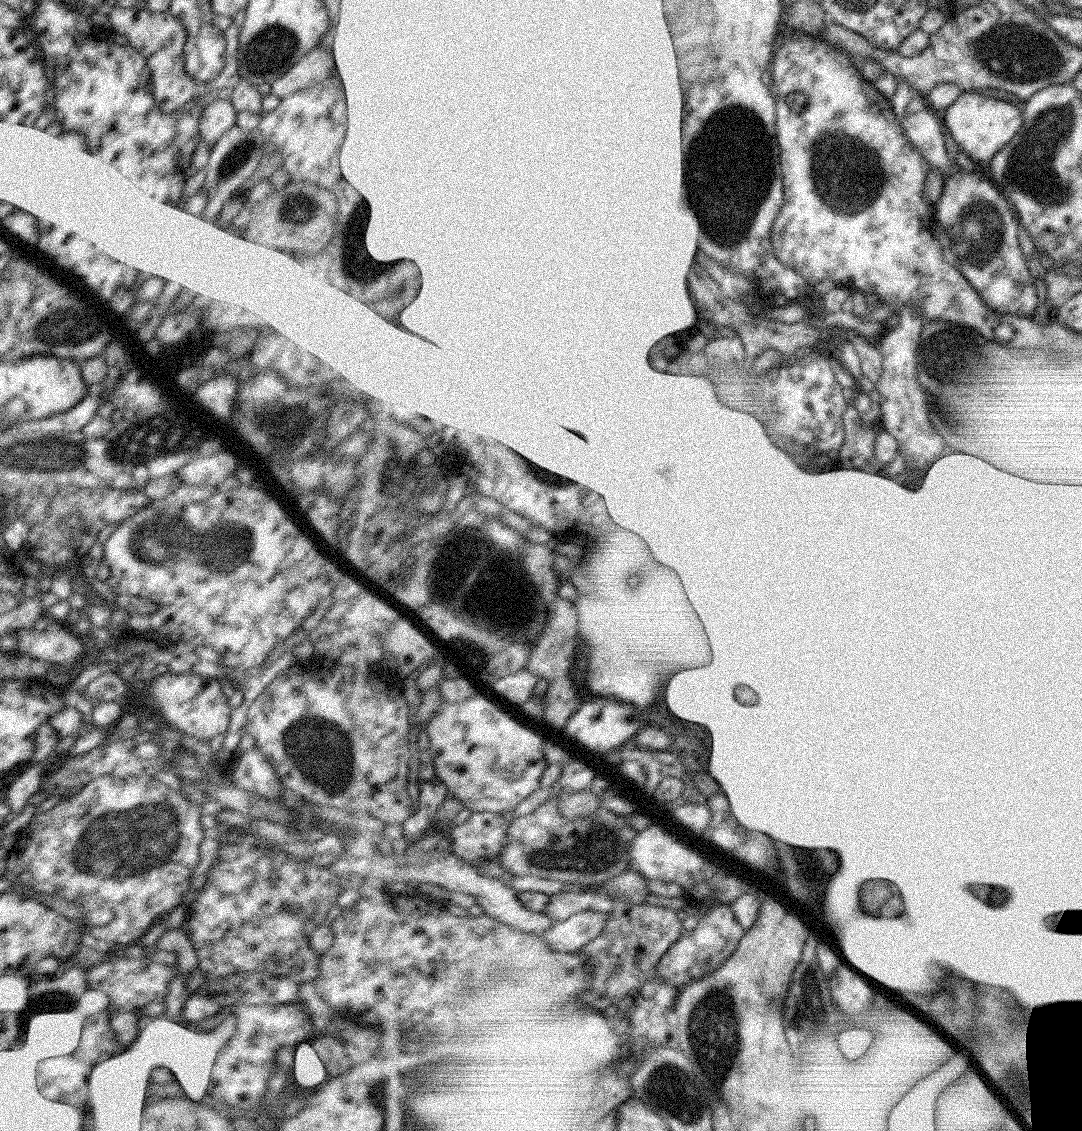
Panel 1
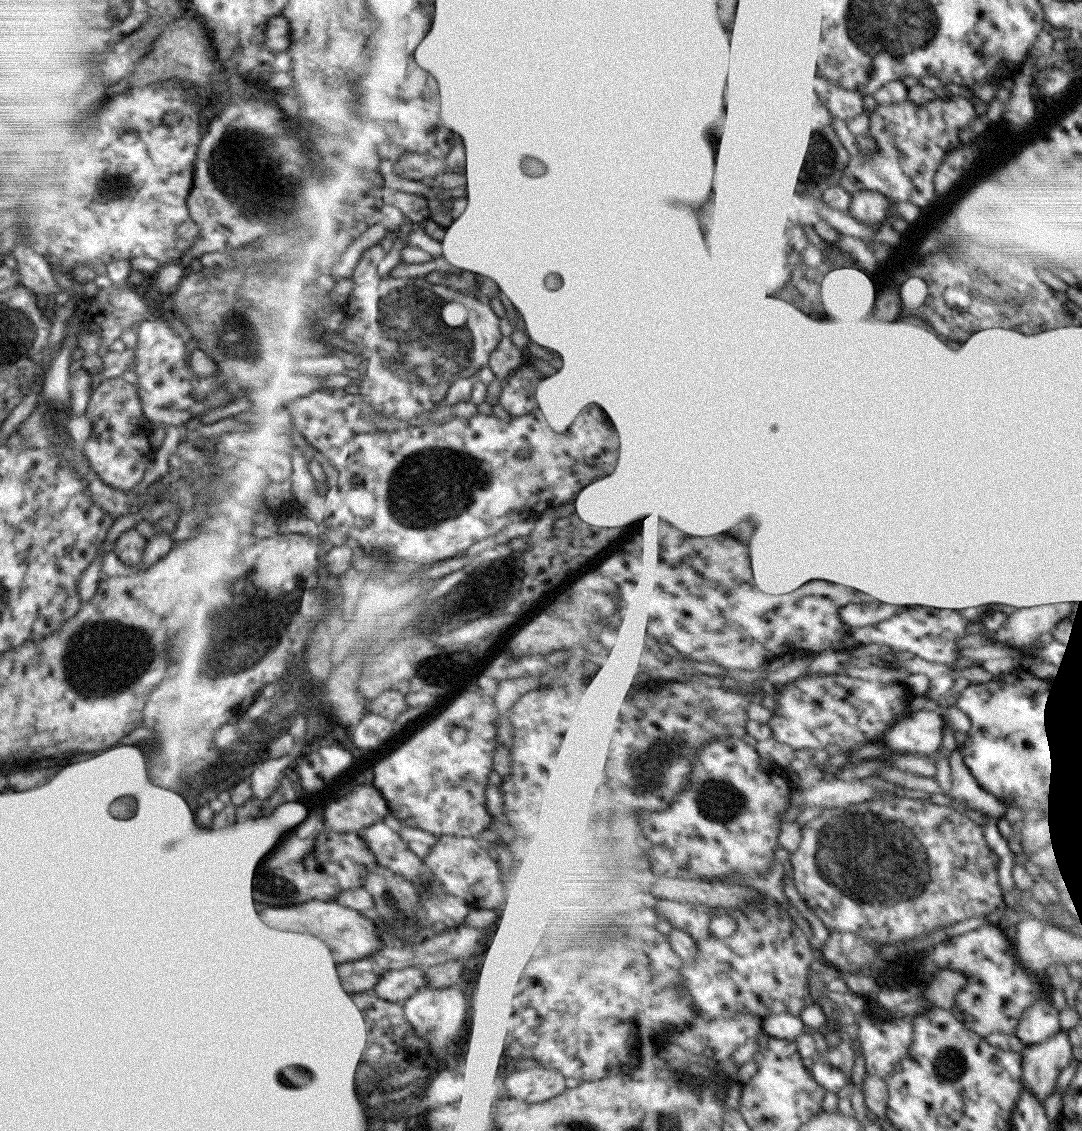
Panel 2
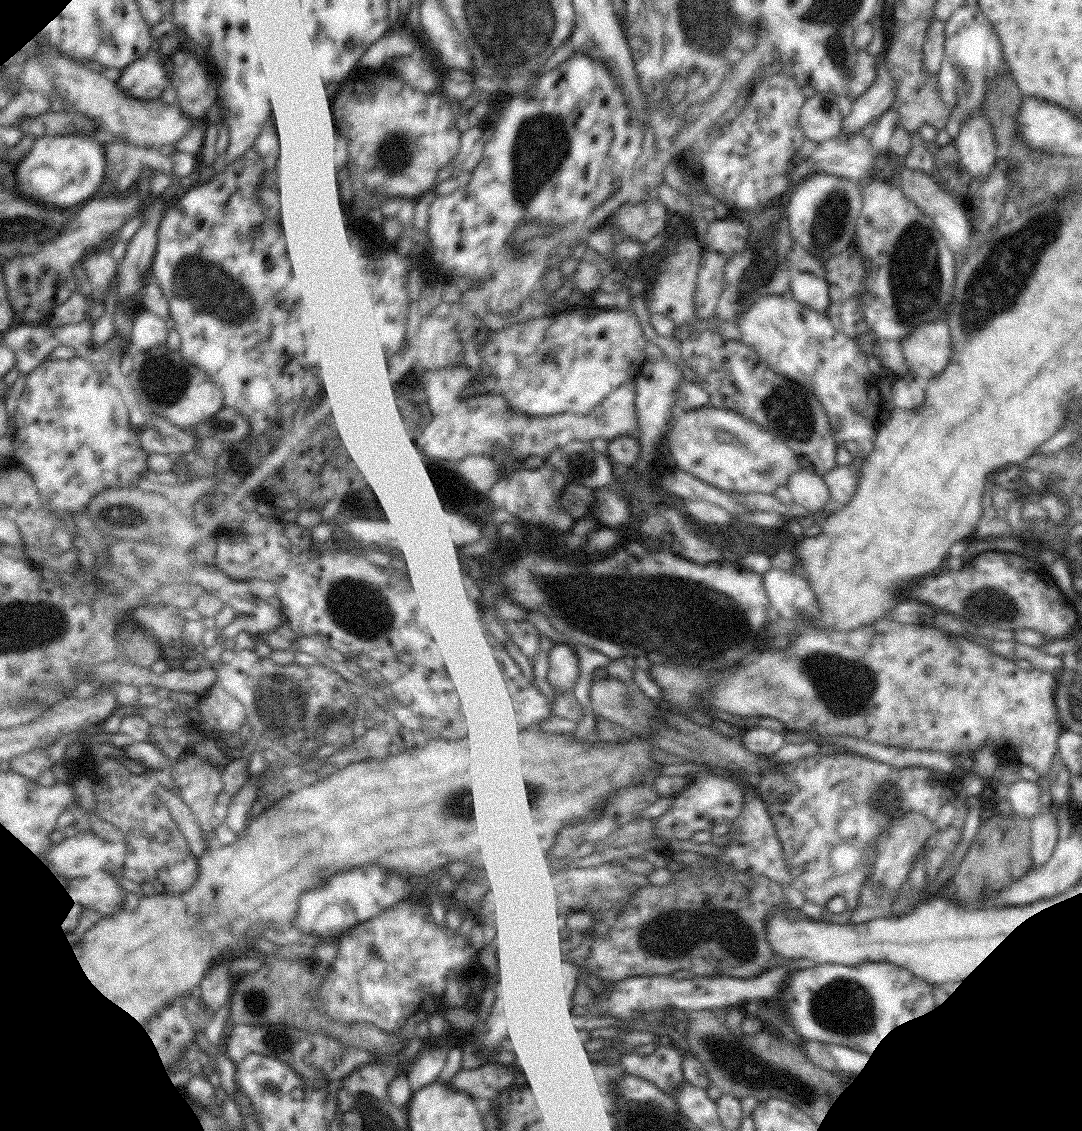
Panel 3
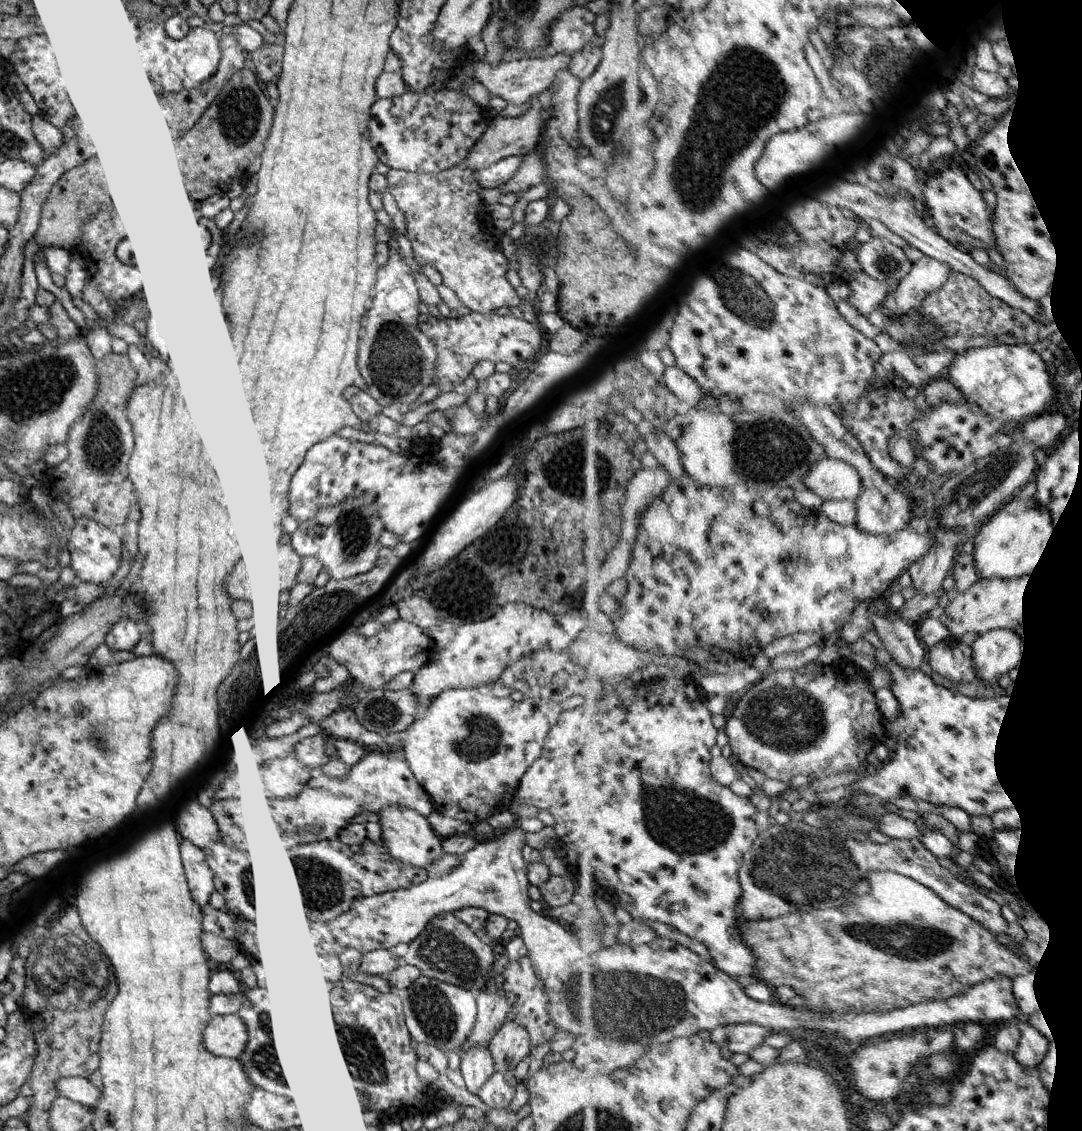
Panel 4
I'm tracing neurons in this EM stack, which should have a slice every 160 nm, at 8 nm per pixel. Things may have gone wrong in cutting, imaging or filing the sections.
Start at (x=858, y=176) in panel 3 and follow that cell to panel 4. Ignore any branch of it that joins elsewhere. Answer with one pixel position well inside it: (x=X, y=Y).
(x=491, y=1010)

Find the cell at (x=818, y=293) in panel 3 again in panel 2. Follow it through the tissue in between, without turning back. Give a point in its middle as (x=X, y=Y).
(x=393, y=987)

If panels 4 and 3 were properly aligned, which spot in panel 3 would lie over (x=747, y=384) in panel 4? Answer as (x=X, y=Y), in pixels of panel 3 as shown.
(x=131, y=425)

